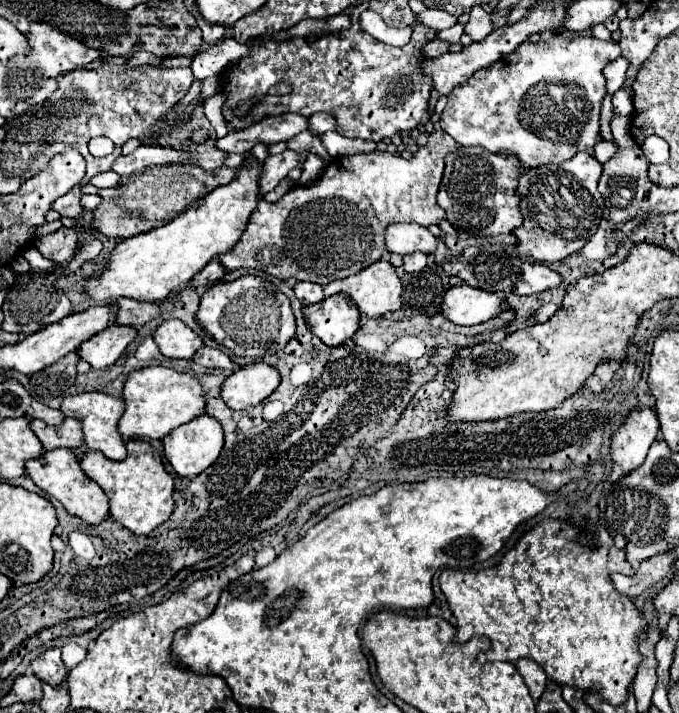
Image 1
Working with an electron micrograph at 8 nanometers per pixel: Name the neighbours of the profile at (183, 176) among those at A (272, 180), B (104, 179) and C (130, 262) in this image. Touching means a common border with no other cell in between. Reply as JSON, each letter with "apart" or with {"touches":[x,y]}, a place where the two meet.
{"A":"apart","B":{"touches":[112,187]},"C":{"touches":[181,211]}}

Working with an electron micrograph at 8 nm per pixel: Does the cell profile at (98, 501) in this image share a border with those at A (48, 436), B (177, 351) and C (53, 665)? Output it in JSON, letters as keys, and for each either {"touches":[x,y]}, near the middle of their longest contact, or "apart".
{"A":{"touches":[60,448]},"B":"apart","C":"apart"}

